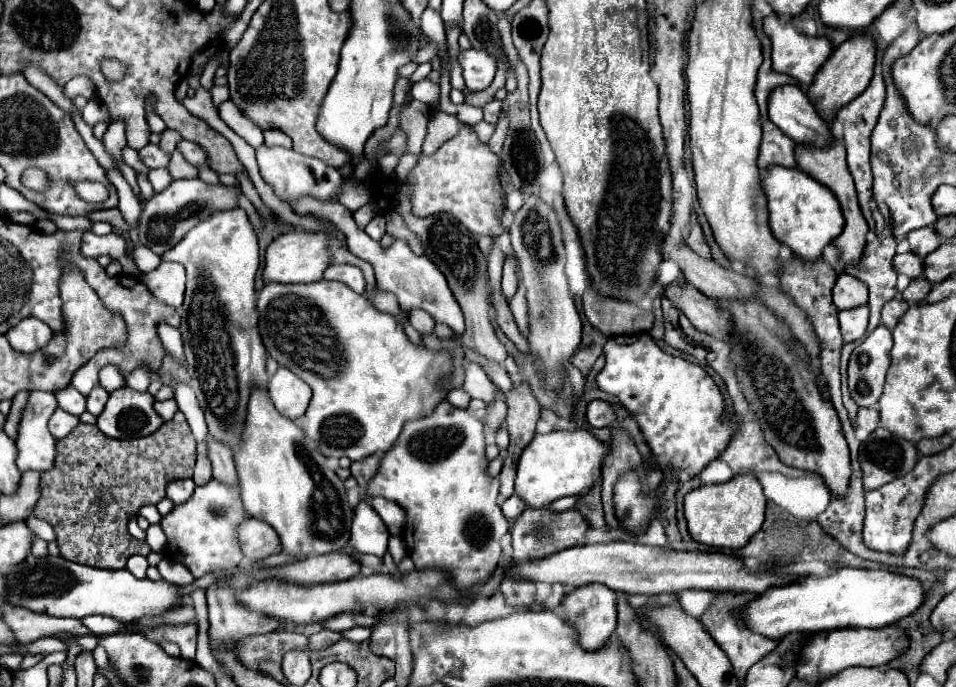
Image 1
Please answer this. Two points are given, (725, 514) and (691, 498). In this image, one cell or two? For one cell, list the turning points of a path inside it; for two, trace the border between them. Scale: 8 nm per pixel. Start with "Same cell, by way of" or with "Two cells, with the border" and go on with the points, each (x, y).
Same cell, by way of (719, 507)

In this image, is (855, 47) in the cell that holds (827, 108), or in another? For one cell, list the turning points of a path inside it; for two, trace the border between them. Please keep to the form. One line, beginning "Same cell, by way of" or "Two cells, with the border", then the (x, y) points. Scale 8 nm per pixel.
Same cell, by way of (835, 95)

